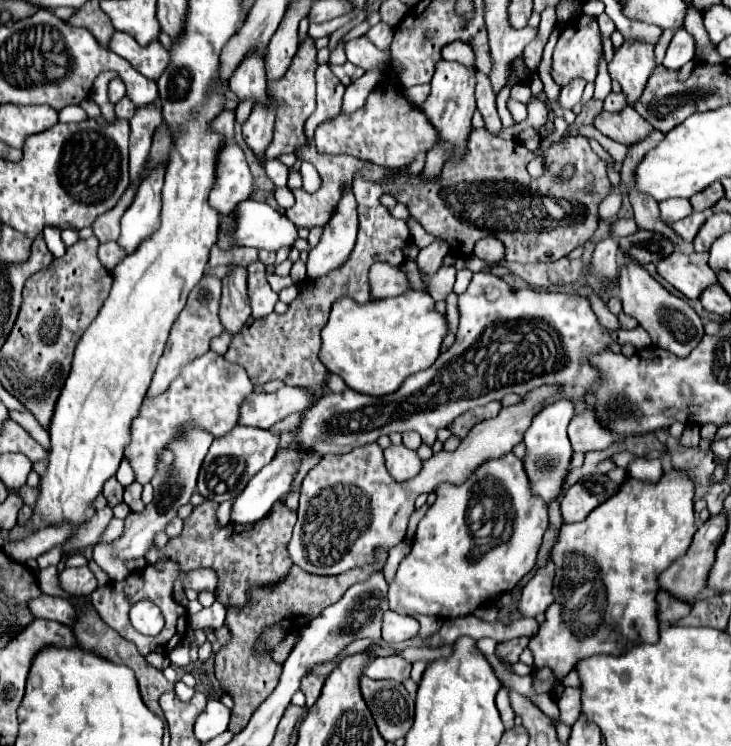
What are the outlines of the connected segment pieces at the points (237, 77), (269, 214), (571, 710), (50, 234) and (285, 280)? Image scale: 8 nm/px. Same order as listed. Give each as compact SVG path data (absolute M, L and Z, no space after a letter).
M250 50L240 62L238 70L230 78L230 90L240 96L240 100L252 98L260 102L266 92L266 74L264 74L264 52Z
M246 200L240 202L232 212L220 216L220 228L224 234L230 234L236 246L252 246L252 248L264 248L268 252L276 252L282 246L292 246L292 242L298 238L296 226L280 212L276 212L266 202Z
M566 686L558 700L558 708L560 708L560 720L572 726L580 716L580 688Z
M46 226L43 230L43 236L46 244L48 244L48 250L58 258L66 252L66 246L62 242L62 228L56 228L56 226Z
M268 272L266 278L268 278L268 284L270 284L274 290L282 290L282 288L286 288L286 286L292 284L292 278L290 278L290 276L278 276L276 272Z

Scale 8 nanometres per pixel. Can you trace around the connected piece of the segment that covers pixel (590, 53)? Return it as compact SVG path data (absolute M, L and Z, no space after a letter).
M580 13L563 28L566 29L562 31L552 56L551 76L553 80L560 87L564 87L564 80L567 80L568 83L574 78L583 78L594 82L594 78L598 74L598 58L600 58L600 52L602 52L600 30L598 30L596 18Z

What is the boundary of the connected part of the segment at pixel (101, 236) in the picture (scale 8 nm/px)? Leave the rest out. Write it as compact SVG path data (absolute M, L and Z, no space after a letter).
M130 184L128 190L124 192L124 196L120 198L120 202L118 202L112 210L108 210L106 214L102 214L102 216L92 224L94 234L96 234L96 238L98 238L100 242L118 240L118 236L120 236L120 218L122 218L124 210L130 206L130 202L134 200L134 194L136 194L136 186Z

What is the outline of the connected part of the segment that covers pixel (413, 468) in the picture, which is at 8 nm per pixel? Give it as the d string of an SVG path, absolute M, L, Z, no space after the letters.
M390 444L384 450L384 458L386 458L388 472L398 482L404 482L404 480L414 478L418 474L418 470L422 468L422 460L418 458L416 450L406 448L404 444Z

